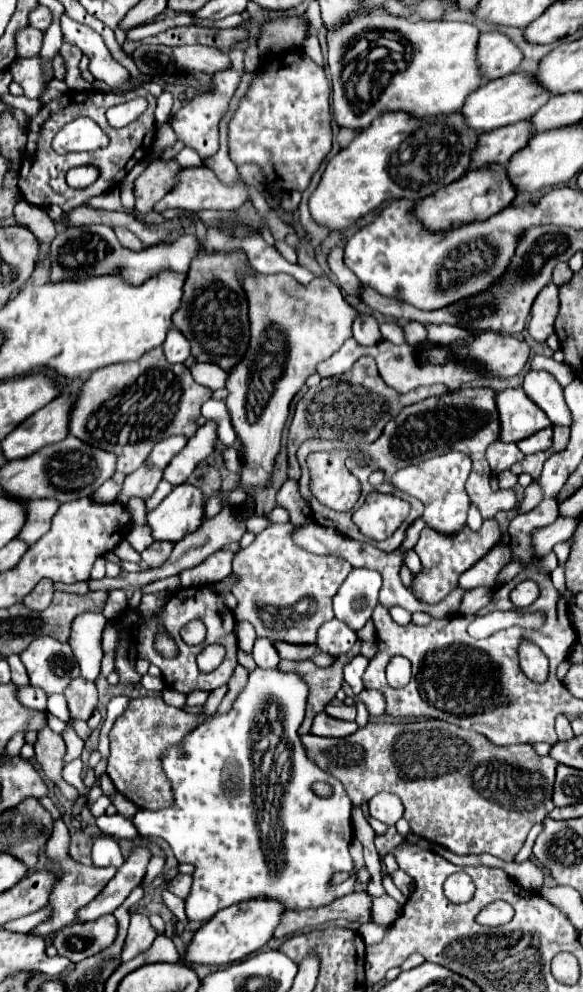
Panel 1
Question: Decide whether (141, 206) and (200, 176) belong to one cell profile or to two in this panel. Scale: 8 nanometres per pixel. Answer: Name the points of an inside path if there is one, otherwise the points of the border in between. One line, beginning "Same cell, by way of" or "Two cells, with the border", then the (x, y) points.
Two cells, with the border (153, 210), (155, 204), (160, 202), (160, 199), (163, 199), (164, 195), (167, 195), (168, 191), (171, 191), (177, 185), (177, 176), (181, 169)

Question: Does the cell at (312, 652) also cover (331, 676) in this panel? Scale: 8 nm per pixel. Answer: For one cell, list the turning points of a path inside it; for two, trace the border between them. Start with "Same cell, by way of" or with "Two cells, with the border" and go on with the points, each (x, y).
Two cells, with the border (281, 660), (290, 660), (297, 662), (310, 660), (313, 661), (318, 667), (324, 668), (329, 667), (335, 661), (335, 658)

